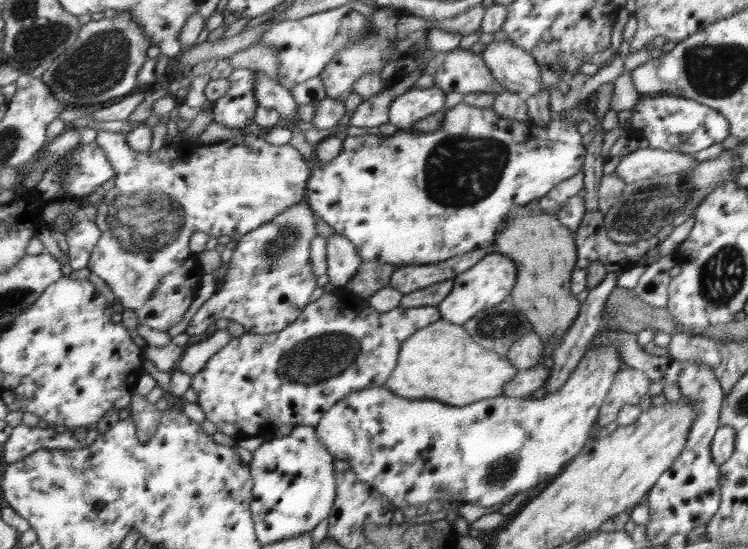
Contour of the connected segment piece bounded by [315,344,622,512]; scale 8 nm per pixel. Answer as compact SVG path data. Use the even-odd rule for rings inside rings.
M608 344L608 346L596 346L592 350L588 350L586 355L580 360L576 369L572 372L572 375L568 378L567 382L553 394L546 395L541 400L531 400L529 398L517 398L506 397L503 395L496 396L492 399L483 399L479 402L456 406L446 405L439 401L431 399L421 400L405 400L403 397L395 396L390 389L385 387L373 387L365 389L364 391L354 392L349 395L347 399L340 400L331 410L323 415L323 419L315 427L318 430L319 440L327 447L336 459L345 460L352 472L356 473L358 480L362 482L370 483L375 487L375 490L380 493L385 499L387 499L397 510L404 512L408 508L426 506L431 502L440 502L442 504L458 503L458 504L474 504L482 507L492 507L496 504L504 504L504 500L508 496L515 496L526 492L537 486L540 482L556 476L564 464L568 460L575 458L576 454L579 454L586 446L591 429L593 425L599 419L599 412L602 410L604 404L604 398L606 394L610 394L612 380L619 375L620 363L622 357L619 356L620 350L614 346L614 344Z

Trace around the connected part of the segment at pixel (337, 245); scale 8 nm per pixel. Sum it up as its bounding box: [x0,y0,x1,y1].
[326,233,363,288]

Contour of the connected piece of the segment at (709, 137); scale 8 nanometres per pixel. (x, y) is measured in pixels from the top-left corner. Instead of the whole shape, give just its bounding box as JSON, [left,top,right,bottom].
[632,95,730,154]

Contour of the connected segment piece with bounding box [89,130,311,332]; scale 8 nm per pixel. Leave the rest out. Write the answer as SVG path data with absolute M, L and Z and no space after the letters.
M98 131L98 137L96 141L107 152L108 159L115 166L117 177L115 180L115 187L110 189L104 194L104 200L98 210L97 223L102 229L102 236L100 242L95 248L94 254L89 264L91 272L95 272L98 276L103 278L105 282L112 288L114 294L116 294L117 300L122 301L122 304L128 309L132 309L140 315L140 322L142 325L148 325L152 328L157 328L168 332L172 330L174 326L178 326L186 314L190 312L192 304L196 302L198 294L200 294L200 288L202 288L202 280L206 273L200 267L200 256L192 252L191 240L192 236L196 232L208 232L210 236L220 238L220 236L230 236L231 240L240 240L244 234L248 234L250 231L254 231L255 228L262 226L263 224L270 223L275 216L282 214L287 208L294 207L294 204L300 202L300 198L306 194L306 182L310 182L310 166L308 162L304 160L304 156L300 154L299 150L296 150L294 146L290 144L268 144L264 138L260 138L258 135L239 135L228 141L220 141L216 143L204 144L201 142L192 142L190 139L186 139L186 142L181 143L176 147L176 144L166 144L162 149L156 152L146 154L145 152L138 152L133 149L127 136L113 133L111 131Z

